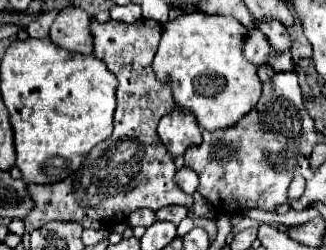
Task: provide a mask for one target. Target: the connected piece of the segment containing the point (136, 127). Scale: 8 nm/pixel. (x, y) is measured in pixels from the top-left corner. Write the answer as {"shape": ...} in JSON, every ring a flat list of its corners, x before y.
{"shape":[[140,19,132,25,94,21,90,23,90,31,94,37,94,55,118,77,114,133,98,143,88,153,82,167,68,179,52,185,28,185,34,209,24,217,26,233,32,233,50,221,74,221,84,229,112,227,142,207,158,211,170,205,192,205,192,197,176,187,174,159,164,151,156,133,158,121,168,115,168,111,174,111,172,91,160,87,152,75,152,59,162,37,162,25,152,19]]}

